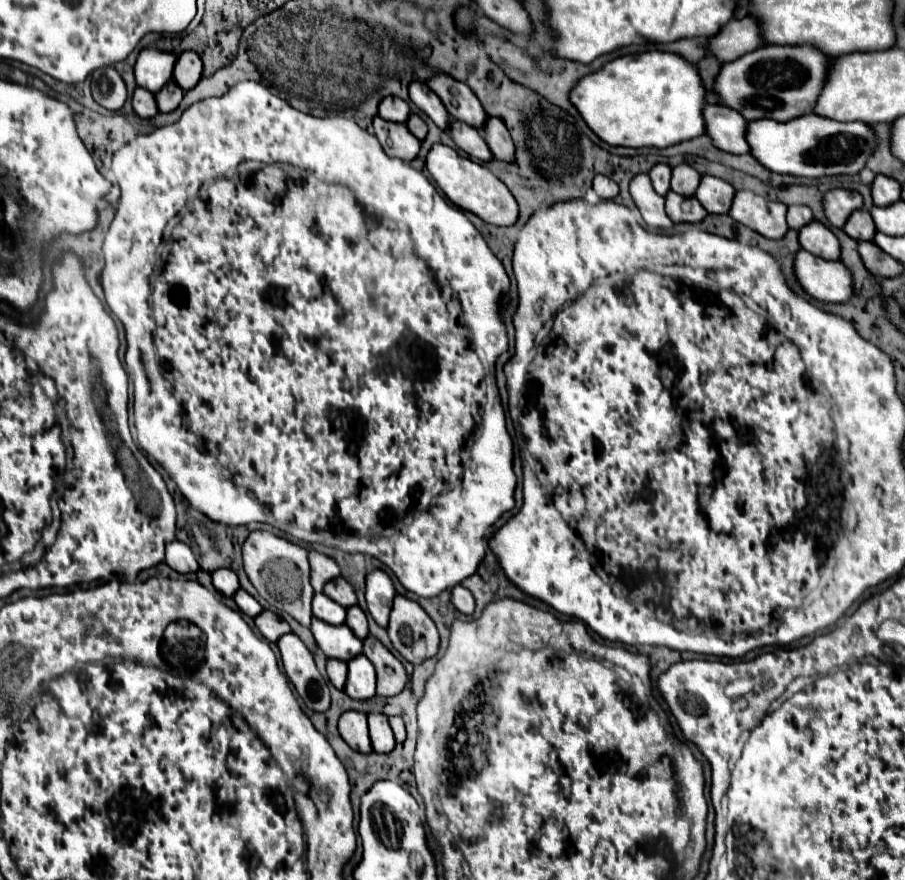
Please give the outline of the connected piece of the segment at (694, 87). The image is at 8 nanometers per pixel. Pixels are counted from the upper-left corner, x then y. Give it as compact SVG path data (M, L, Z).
M644 51L636 55L624 55L602 69L590 73L570 93L572 103L578 107L590 129L608 145L624 145L624 147L670 147L682 141L690 141L706 133L704 129L704 105L706 105L706 89L700 79L700 73L694 63L686 61L678 53L664 51Z

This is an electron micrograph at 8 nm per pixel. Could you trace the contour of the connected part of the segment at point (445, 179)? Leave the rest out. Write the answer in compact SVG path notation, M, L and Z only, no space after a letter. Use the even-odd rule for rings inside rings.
M436 143L432 145L426 157L426 169L456 207L476 213L482 221L492 225L512 225L512 221L516 221L518 217L516 199L512 197L508 187L486 165L472 161L470 157L462 157L458 151L454 151L448 145Z

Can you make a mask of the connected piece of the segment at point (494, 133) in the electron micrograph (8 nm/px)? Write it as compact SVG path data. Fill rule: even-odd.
M488 117L482 131L484 131L486 143L496 159L502 159L502 161L514 159L514 143L508 135L506 125L498 117Z

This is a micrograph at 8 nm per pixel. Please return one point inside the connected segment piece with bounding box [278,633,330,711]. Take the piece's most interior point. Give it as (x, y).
(298, 662)

